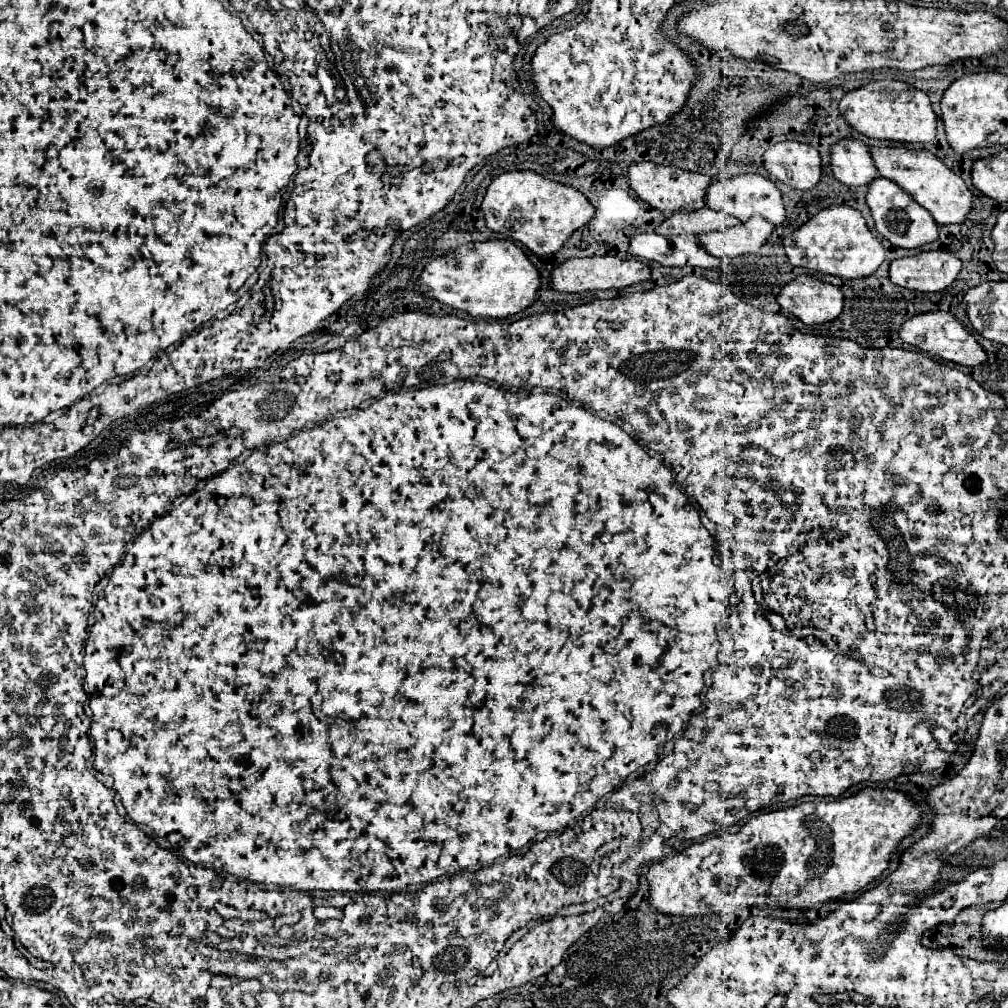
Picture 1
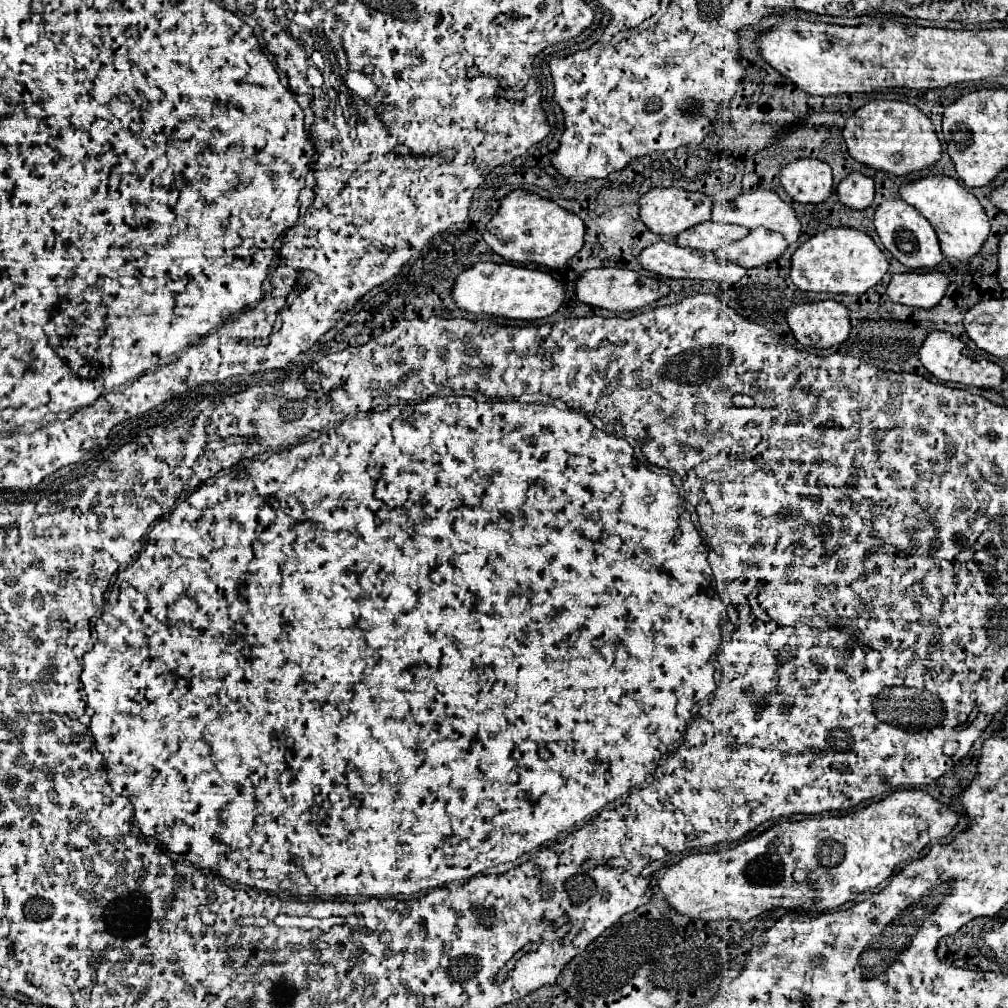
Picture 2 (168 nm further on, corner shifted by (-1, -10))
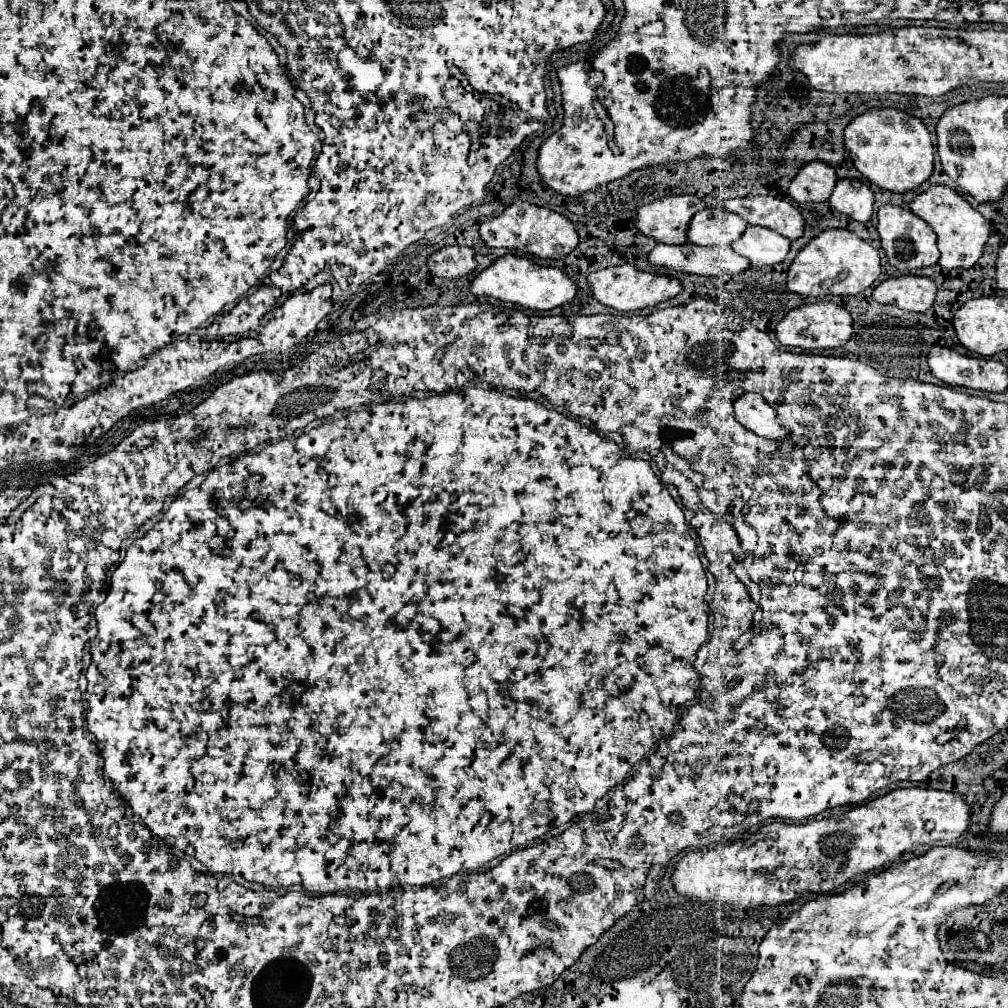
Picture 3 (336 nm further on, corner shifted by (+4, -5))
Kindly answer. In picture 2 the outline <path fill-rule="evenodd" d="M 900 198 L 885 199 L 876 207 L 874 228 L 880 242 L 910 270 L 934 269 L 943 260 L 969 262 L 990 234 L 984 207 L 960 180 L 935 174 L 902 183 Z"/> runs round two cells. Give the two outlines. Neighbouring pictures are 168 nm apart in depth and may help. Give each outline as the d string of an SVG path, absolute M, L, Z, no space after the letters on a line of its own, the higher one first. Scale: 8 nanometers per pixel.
M941 174L928 175L902 183L898 189L899 197L928 219L945 260L969 262L974 254L981 251L990 234L990 222L980 201L960 180Z
M901 198L885 199L876 207L874 228L880 242L896 260L910 270L934 269L945 260L939 240L928 219Z

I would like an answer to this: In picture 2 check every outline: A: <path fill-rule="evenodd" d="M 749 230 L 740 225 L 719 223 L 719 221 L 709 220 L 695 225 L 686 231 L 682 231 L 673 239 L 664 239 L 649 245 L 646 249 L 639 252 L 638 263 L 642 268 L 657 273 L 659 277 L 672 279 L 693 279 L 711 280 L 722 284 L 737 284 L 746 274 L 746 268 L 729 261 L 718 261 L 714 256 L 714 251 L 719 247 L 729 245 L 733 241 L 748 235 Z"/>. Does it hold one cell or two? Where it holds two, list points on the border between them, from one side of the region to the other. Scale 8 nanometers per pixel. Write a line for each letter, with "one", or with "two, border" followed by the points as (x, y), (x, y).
A: two, border (672, 239), (680, 246), (713, 252)

